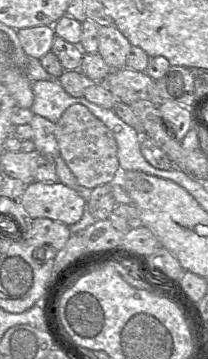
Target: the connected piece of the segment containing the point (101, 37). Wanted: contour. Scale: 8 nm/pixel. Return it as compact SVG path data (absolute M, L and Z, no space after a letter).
M101 26L98 29L98 54L112 68L126 67L126 58L132 45L115 26Z

